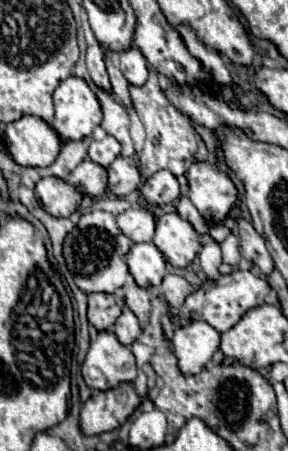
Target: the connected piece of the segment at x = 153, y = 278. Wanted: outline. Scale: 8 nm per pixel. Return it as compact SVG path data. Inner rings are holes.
M153 242L133 244L127 262L135 284L141 288L157 288L163 282L163 276L167 274L167 262Z

